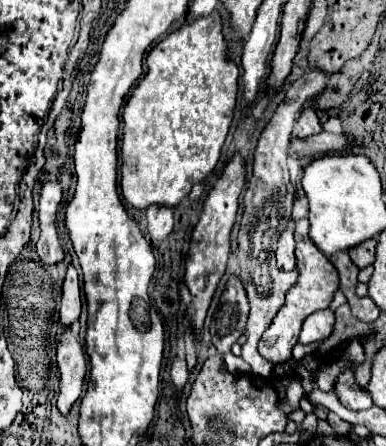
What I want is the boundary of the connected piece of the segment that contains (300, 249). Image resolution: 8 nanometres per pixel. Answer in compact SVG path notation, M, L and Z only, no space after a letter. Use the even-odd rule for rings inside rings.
M298 218L294 224L296 224L294 236L296 236L296 258L298 258L300 276L298 276L298 282L290 288L290 292L286 296L286 304L280 308L274 322L270 324L270 328L264 332L264 336L258 342L258 352L272 364L280 364L280 362L286 362L292 358L292 348L298 342L302 322L312 312L328 308L334 292L338 290L338 272L330 264L330 260L326 256L322 256L322 252L318 252L318 248L314 248L314 242L308 236L308 226L310 226L308 218Z

